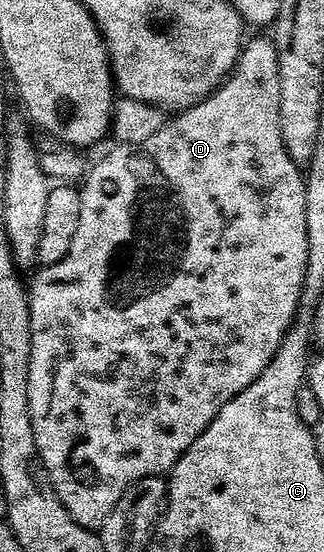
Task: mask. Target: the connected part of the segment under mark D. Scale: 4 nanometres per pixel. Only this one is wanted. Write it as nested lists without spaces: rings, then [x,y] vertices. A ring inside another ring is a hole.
[[[272,37],[253,38],[244,43],[241,53],[237,55],[237,65],[233,67],[231,73],[214,89],[205,95],[204,98],[186,105],[184,109],[170,117],[155,132],[155,136],[147,136],[139,144],[127,144],[122,142],[114,145],[114,150],[110,154],[105,154],[97,163],[88,167],[84,175],[83,183],[80,187],[81,199],[79,200],[79,228],[75,228],[75,240],[71,240],[71,248],[63,260],[59,260],[50,266],[41,266],[38,274],[34,276],[33,282],[28,283],[29,307],[31,308],[31,376],[27,384],[27,396],[31,404],[31,428],[35,432],[35,440],[39,448],[39,456],[49,473],[51,484],[59,496],[59,500],[67,508],[67,512],[83,528],[97,532],[100,531],[103,520],[119,504],[123,492],[131,484],[135,484],[141,478],[156,478],[165,476],[172,471],[173,466],[183,456],[183,452],[193,443],[197,437],[204,432],[215,420],[219,408],[227,404],[243,388],[247,388],[267,368],[267,364],[275,356],[283,336],[293,325],[297,311],[301,304],[301,289],[303,280],[307,272],[307,212],[305,211],[305,180],[302,167],[293,162],[287,156],[287,150],[283,148],[283,136],[279,132],[279,64],[277,63],[277,49],[273,43]]]

